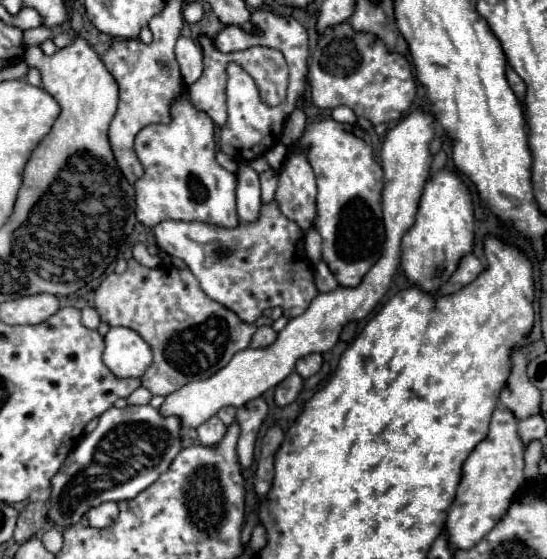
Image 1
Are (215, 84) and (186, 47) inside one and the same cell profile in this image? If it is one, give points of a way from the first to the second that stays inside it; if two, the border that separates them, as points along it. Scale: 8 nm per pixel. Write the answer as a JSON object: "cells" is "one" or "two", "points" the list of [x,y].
{"cells":"two","points":[[186,86],[195,83],[203,74],[204,57],[200,44]]}

